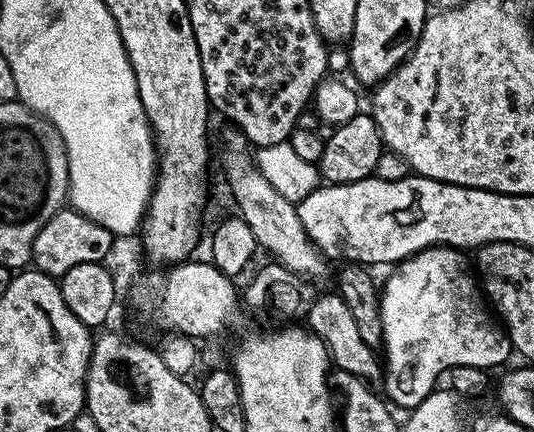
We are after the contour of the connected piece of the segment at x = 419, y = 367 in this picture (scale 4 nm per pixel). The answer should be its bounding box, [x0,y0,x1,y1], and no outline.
[380,245,515,410]

